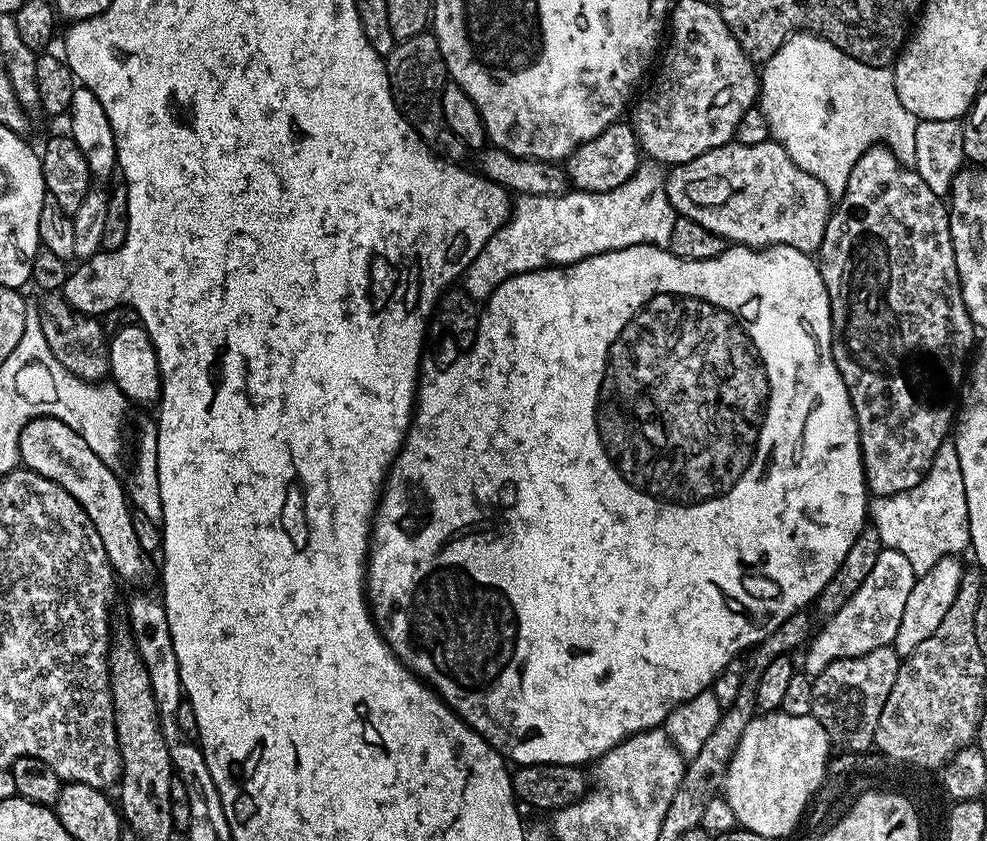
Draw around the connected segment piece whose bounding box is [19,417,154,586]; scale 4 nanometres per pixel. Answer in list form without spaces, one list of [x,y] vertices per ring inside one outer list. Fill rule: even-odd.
[[[52,417],[32,419],[22,430],[19,450],[21,463],[25,467],[62,486],[86,511],[106,550],[113,573],[119,579],[134,578],[140,585],[146,585],[154,570],[153,557],[142,550],[142,544],[134,531],[133,509],[128,492],[125,483],[123,486],[116,476],[116,470],[102,462],[80,434],[60,419]]]

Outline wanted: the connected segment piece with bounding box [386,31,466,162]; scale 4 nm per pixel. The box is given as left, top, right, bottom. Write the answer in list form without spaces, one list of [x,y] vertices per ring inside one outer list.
[[[426,31],[414,34],[414,38],[399,41],[393,52],[387,56],[386,67],[390,90],[400,113],[408,119],[412,129],[424,139],[427,148],[432,149],[442,160],[463,161],[466,145],[454,135],[450,126],[446,126],[446,118],[442,118],[442,90],[444,85],[449,83],[450,77],[435,35],[431,31]]]

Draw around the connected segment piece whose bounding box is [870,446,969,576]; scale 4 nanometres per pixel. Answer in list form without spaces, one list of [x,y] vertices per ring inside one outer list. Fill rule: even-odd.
[[[945,446],[938,450],[928,475],[910,490],[893,496],[881,496],[870,504],[870,524],[878,530],[884,548],[898,550],[914,566],[917,576],[926,574],[939,560],[956,556],[969,547],[966,486],[962,482],[962,466],[958,466],[958,450]]]

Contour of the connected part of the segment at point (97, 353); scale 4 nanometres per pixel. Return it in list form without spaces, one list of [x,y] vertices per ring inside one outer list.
[[[48,294],[43,297],[44,301],[39,301],[40,309],[40,325],[42,326],[42,334],[46,334],[46,346],[50,346],[50,354],[54,354],[54,358],[58,358],[58,362],[62,362],[62,366],[66,366],[66,370],[70,370],[70,374],[74,374],[78,378],[89,382],[100,382],[109,375],[110,358],[108,357],[109,337],[104,336],[104,328],[99,324],[97,317],[92,314],[81,314],[64,301],[63,295]]]

